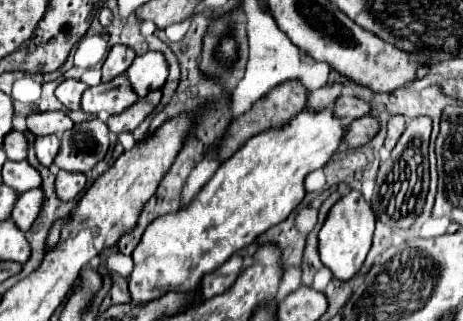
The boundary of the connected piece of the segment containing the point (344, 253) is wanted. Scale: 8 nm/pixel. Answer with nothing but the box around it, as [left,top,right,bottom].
[318,191,376,281]

